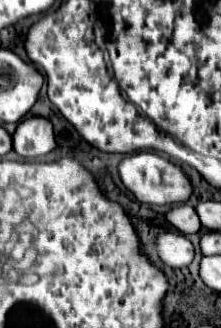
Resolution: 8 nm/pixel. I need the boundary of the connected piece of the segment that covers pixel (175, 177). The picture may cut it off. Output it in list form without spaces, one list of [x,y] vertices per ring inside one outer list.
[[[136,153],[120,163],[120,179],[130,189],[138,201],[152,205],[180,205],[192,197],[192,183],[188,175],[174,165],[172,161],[156,155],[156,153]]]

